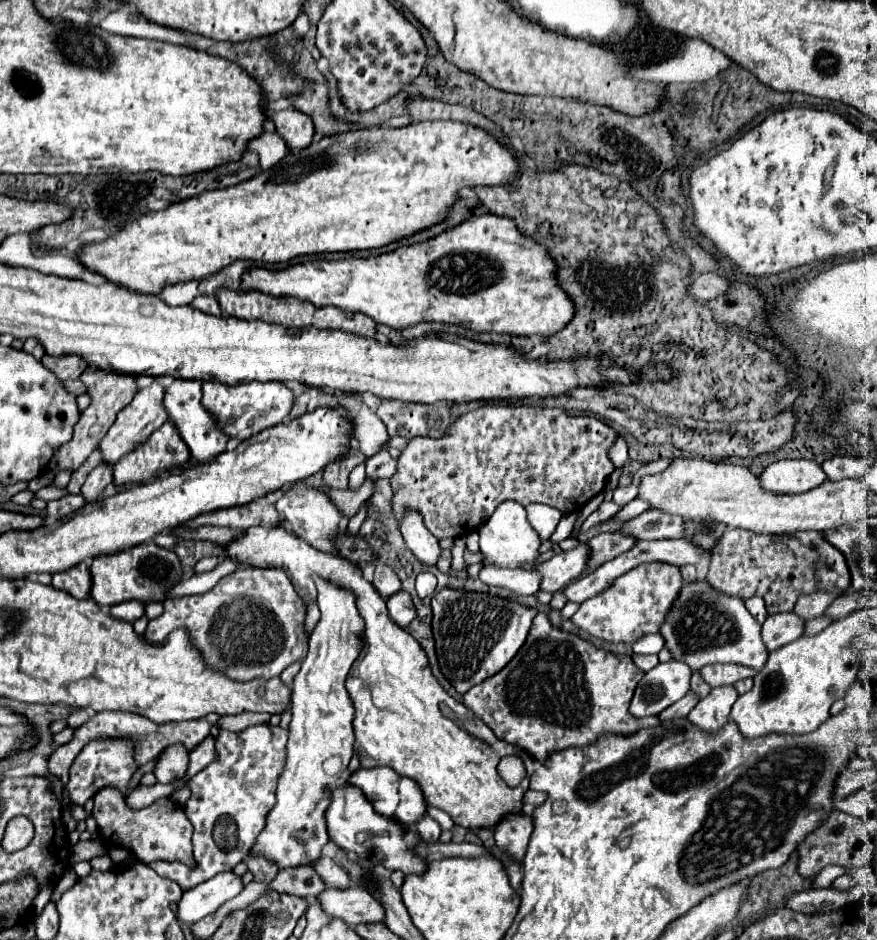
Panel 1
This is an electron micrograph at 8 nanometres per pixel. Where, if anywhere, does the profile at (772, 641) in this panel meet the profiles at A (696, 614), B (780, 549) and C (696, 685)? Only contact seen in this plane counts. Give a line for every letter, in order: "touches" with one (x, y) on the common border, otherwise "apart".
A: touches (763, 639)
B: touches (780, 612)
C: apart

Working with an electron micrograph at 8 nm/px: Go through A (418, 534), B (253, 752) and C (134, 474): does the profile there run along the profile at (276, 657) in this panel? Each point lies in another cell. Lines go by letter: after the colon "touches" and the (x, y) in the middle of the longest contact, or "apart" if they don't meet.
A: apart
B: apart
C: apart

